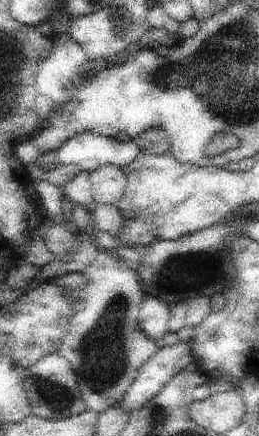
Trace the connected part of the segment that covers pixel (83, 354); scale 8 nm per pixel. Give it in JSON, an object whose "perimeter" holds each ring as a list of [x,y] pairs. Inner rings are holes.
{"perimeter":[[[100,249],[99,255],[82,273],[90,278],[90,283],[82,291],[82,301],[68,324],[63,344],[58,353],[65,357],[72,366],[73,372],[78,378],[82,397],[89,409],[101,414],[110,406],[114,406],[124,399],[129,387],[135,382],[139,369],[162,346],[151,340],[139,324],[139,311],[145,296],[142,293],[138,275],[128,262],[121,259],[112,250]]]}

